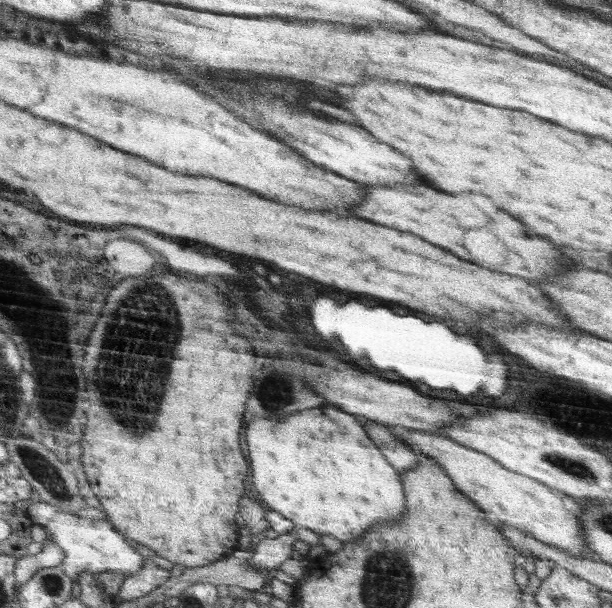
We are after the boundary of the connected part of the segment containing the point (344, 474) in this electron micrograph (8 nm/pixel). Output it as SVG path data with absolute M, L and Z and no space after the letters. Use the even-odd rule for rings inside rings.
M323 404L318 407L303 412L298 412L289 416L289 418L257 418L255 422L247 425L245 430L245 440L249 444L249 458L251 458L251 480L253 481L253 488L257 490L257 494L261 496L261 502L267 504L271 510L278 512L292 520L297 527L305 527L320 535L334 536L342 543L353 542L357 536L361 536L363 532L367 532L371 526L375 526L377 522L389 522L389 520L397 520L401 518L401 514L405 512L405 500L403 498L403 487L399 476L397 476L397 469L387 462L385 455L377 450L378 445L371 442L371 438L367 438L367 430L363 424L359 423L356 415L349 414L347 411L331 405Z

